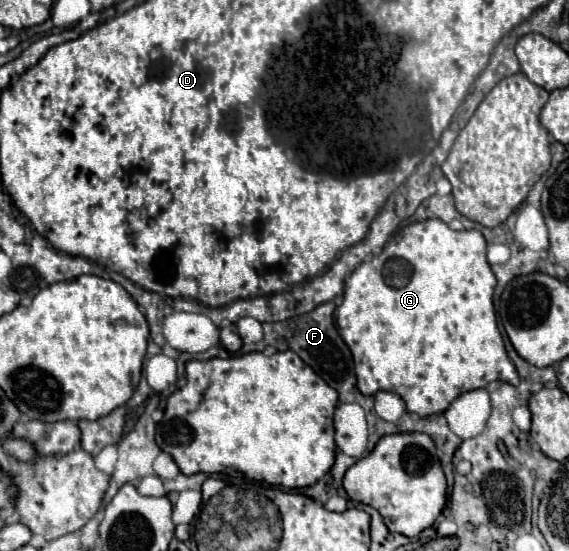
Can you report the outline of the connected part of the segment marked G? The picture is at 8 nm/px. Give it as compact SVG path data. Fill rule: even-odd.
M438 218L432 220L424 220L424 222L414 222L408 224L404 228L400 228L392 240L384 246L384 250L374 256L372 260L362 262L348 278L346 278L346 288L344 288L344 302L336 308L336 328L340 332L340 336L344 336L344 342L348 344L348 348L352 350L354 356L354 370L356 370L356 378L358 378L358 388L362 394L376 394L378 390L390 390L396 392L398 396L404 398L408 412L418 414L418 416L430 416L430 414L442 414L454 398L458 398L464 392L476 390L476 388L486 388L490 382L502 380L502 382L510 382L510 384L518 384L518 372L514 368L514 364L510 362L506 348L504 348L504 340L502 334L498 330L496 324L496 314L494 314L494 304L492 304L492 294L496 288L496 276L486 260L486 240L482 236L480 230L462 230L456 232L452 228L448 228L448 224L444 224Z

